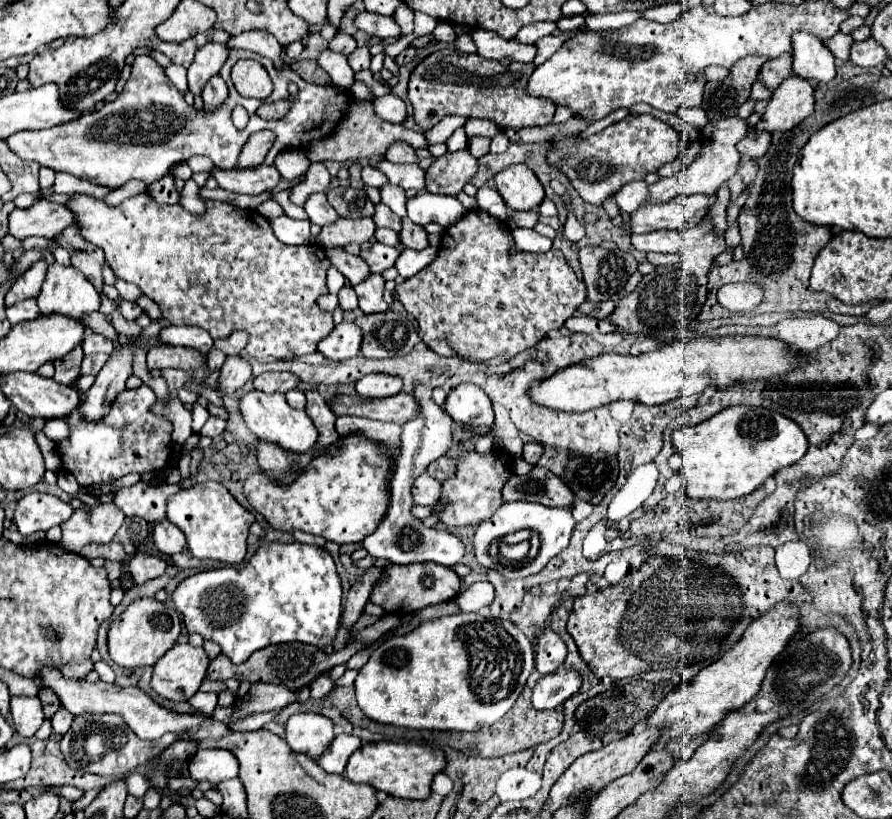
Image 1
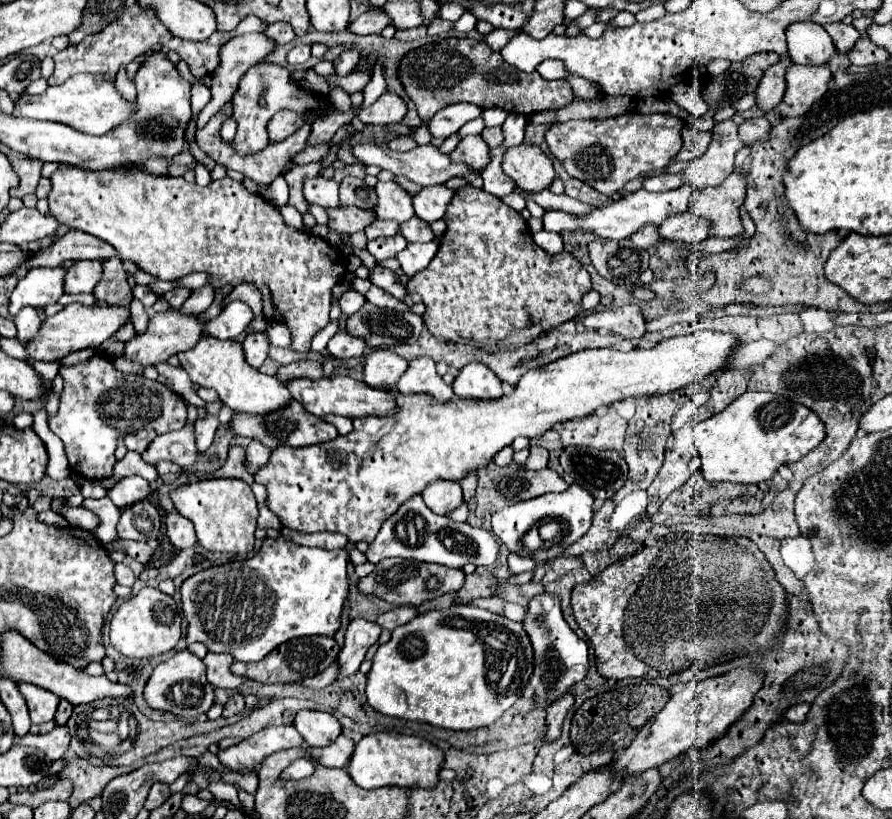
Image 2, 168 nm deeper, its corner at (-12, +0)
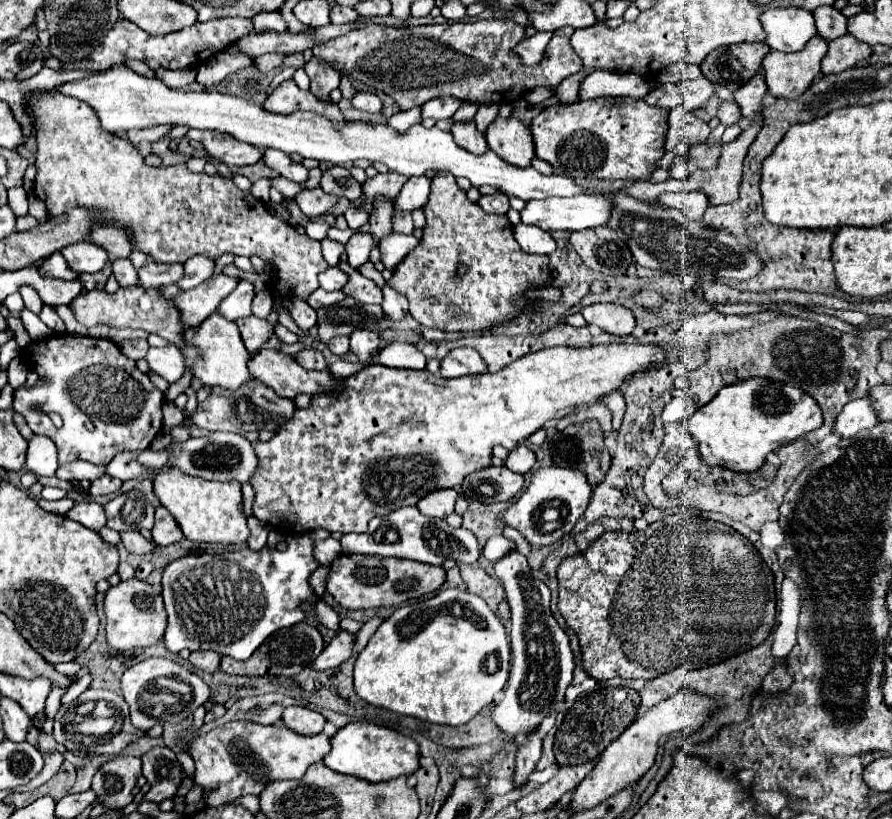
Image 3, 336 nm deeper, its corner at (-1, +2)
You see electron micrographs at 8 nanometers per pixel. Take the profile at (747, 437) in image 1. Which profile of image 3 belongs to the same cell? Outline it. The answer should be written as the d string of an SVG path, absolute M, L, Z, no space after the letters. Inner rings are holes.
M747 379L721 389L705 407L689 419L689 431L707 467L723 467L737 473L757 471L771 451L821 427L821 409L813 397L797 387L769 379Z

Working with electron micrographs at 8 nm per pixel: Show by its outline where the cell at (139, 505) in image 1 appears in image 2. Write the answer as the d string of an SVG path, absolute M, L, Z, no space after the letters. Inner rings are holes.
M126 477L122 481L118 481L110 491L108 491L108 497L114 501L116 507L124 509L136 501L142 501L150 495L150 489L148 489L148 481L142 479L142 477Z

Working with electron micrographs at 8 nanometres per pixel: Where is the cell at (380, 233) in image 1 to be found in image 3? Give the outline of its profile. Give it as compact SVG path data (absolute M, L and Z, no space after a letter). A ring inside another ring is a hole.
M353 207L353 209L347 209L345 211L345 219L347 219L347 223L349 223L351 229L359 229L361 225L365 225L369 221L369 215L365 211Z

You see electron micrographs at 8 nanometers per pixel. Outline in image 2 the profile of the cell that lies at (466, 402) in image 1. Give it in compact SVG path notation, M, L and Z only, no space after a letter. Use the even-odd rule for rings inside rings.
M472 361L460 369L458 377L452 383L452 389L460 397L474 399L498 399L504 395L498 375L478 361Z

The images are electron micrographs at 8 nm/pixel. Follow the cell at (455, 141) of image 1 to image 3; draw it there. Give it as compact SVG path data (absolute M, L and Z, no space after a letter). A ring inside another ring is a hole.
M463 103L459 109L457 109L457 113L453 115L453 121L455 123L459 123L459 121L469 121L469 119L473 119L475 117L475 113L477 113L477 105L471 105L471 103Z

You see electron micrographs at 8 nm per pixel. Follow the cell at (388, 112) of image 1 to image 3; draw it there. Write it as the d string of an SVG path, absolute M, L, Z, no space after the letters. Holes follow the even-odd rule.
M361 91L353 97L353 107L359 111L367 111L367 113L379 113L383 109L383 103L375 93Z

